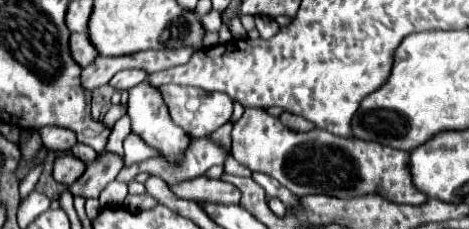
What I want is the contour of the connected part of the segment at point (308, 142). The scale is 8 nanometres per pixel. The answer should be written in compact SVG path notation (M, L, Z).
M246 108L242 118L234 124L232 154L250 170L276 178L298 198L308 194L338 198L378 194L394 204L422 204L426 200L426 194L412 186L408 152L378 142L336 136L326 130L292 132L264 108Z

